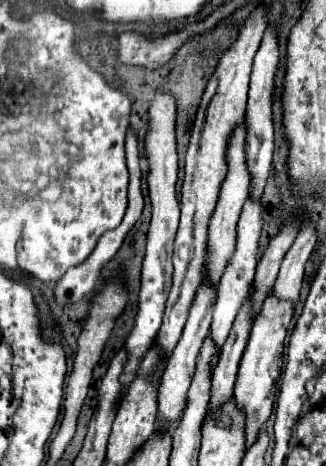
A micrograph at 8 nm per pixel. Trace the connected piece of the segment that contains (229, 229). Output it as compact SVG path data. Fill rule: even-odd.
M244 124L234 132L228 144L228 174L224 186L220 188L220 198L216 210L210 218L210 236L208 236L208 278L212 278L212 286L220 284L220 274L224 274L224 266L228 266L228 258L232 258L232 250L236 250L236 222L240 218L242 204L248 198L248 184L250 174L246 170L244 160Z

